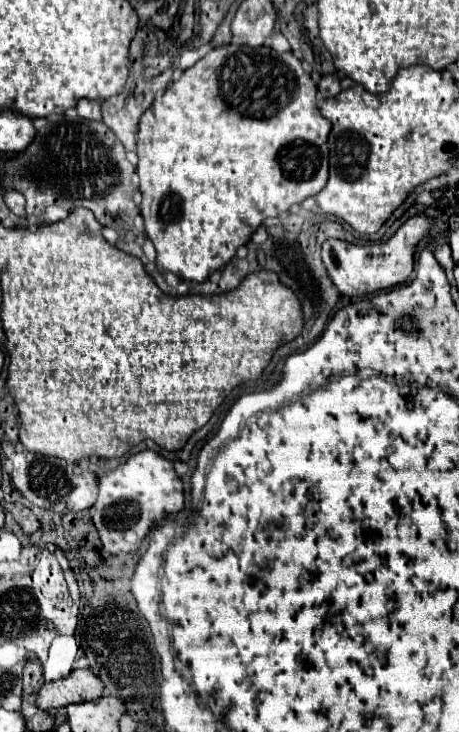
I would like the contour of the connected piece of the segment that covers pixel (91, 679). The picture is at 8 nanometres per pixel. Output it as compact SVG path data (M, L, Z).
M76 669L60 681L44 683L36 697L36 707L42 711L84 703L102 697L102 681L90 669Z

